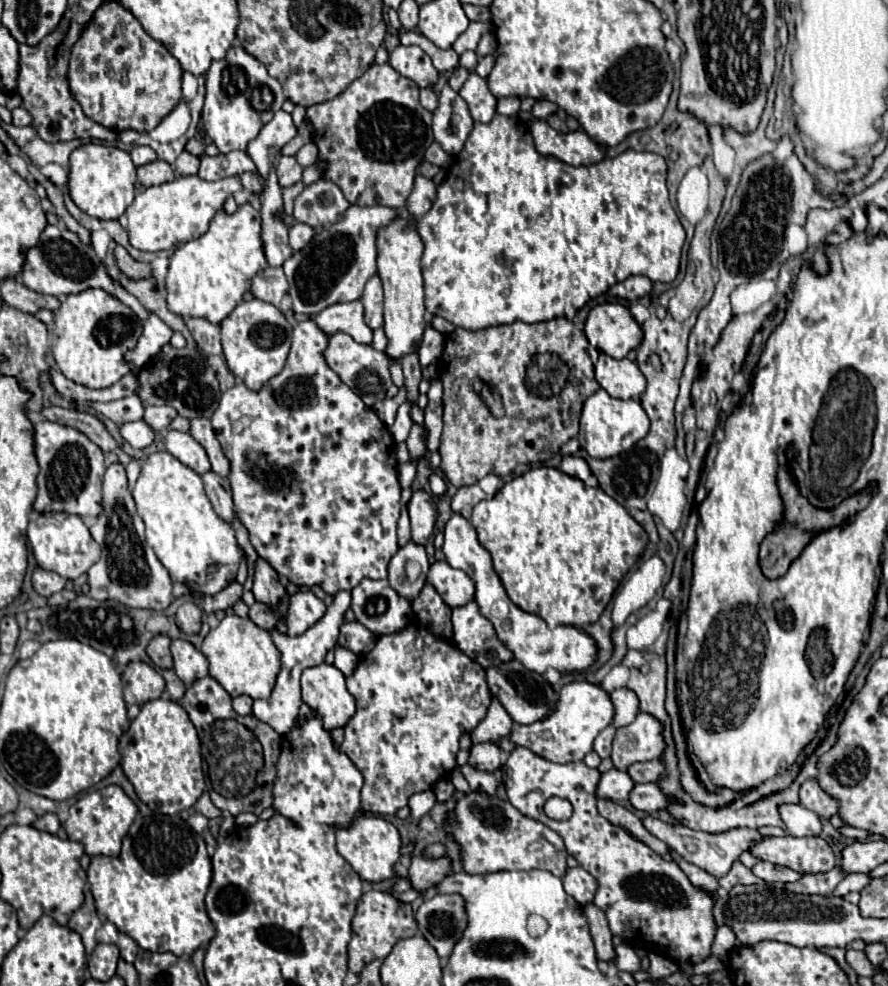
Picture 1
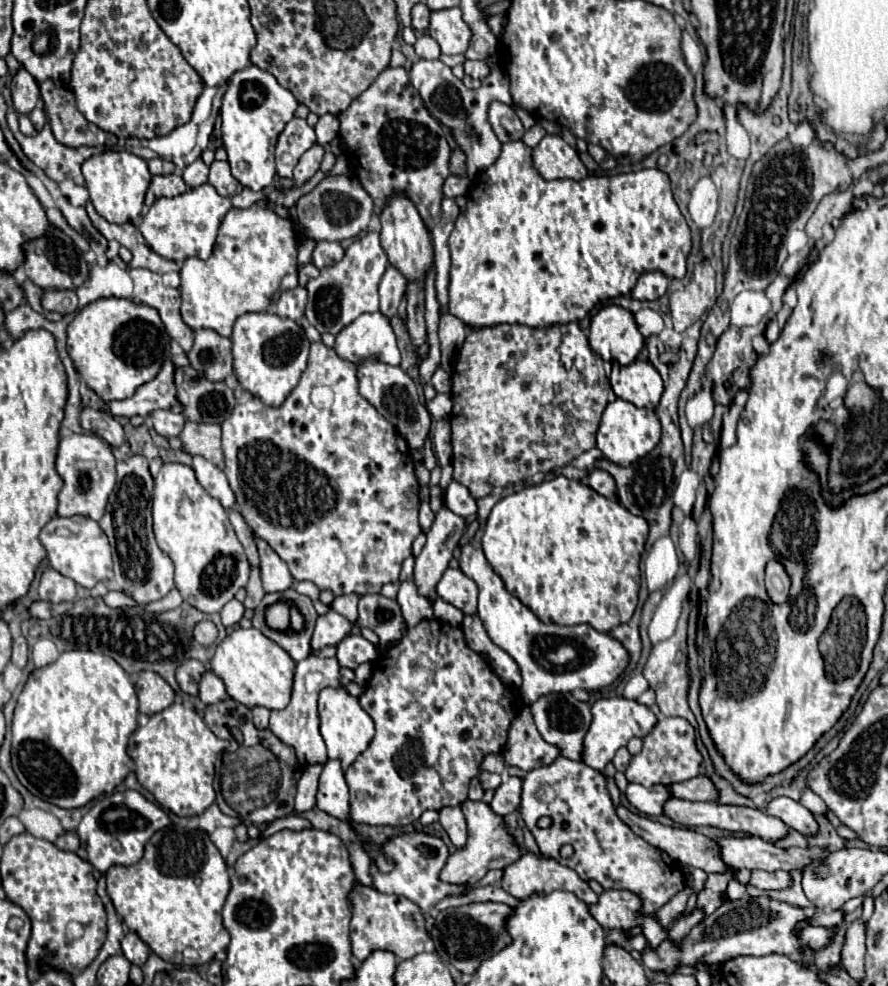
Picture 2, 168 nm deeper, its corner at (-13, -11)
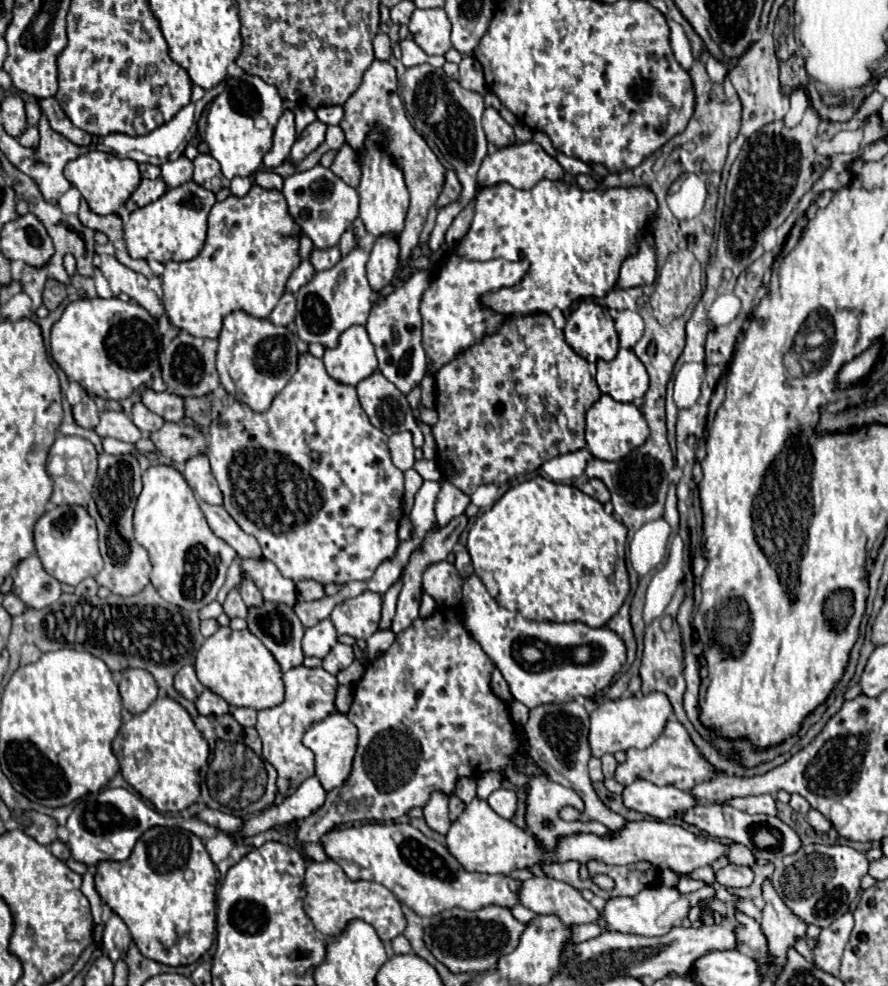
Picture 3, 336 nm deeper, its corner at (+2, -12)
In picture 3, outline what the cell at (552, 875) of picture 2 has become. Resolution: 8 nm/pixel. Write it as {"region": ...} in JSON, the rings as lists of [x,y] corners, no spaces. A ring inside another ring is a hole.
{"region":[[[532,877],[524,881],[520,893],[520,903],[538,915],[560,915],[566,927],[596,923],[598,911],[580,895],[578,889],[564,881],[554,881],[548,877]]]}

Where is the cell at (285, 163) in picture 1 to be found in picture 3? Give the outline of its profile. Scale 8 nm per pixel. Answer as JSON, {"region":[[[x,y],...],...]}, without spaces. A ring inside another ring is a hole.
{"region":[[[320,121],[310,123],[304,129],[304,133],[296,139],[296,143],[292,147],[292,153],[290,153],[290,159],[294,163],[300,163],[308,153],[312,153],[324,141],[324,133],[326,133],[326,125],[324,123],[320,123]]]}

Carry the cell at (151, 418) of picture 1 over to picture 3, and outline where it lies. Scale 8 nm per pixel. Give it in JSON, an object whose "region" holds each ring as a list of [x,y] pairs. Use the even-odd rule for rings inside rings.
{"region":[[[136,401],[132,407],[132,421],[142,433],[152,433],[164,425],[164,419],[156,413],[152,413],[142,401]]]}

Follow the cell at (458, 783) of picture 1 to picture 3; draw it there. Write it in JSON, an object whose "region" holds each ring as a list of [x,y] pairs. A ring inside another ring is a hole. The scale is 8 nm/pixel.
{"region":[[[488,771],[488,773],[482,773],[478,777],[478,797],[480,799],[488,799],[500,785],[502,785],[502,775],[498,771]]]}

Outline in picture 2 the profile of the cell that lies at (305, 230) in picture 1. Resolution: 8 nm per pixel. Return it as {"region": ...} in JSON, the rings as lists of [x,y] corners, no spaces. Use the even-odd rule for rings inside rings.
{"region":[[[317,242],[313,256],[311,256],[311,262],[317,268],[323,268],[323,266],[329,266],[329,264],[337,262],[339,258],[343,258],[343,252],[345,250],[341,248],[339,242]]]}

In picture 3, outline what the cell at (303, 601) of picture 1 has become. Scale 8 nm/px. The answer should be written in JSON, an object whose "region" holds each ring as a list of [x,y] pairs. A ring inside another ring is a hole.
{"region":[[[330,619],[320,621],[318,625],[306,629],[302,639],[302,649],[306,657],[320,657],[324,659],[328,651],[338,643],[338,633]]]}

